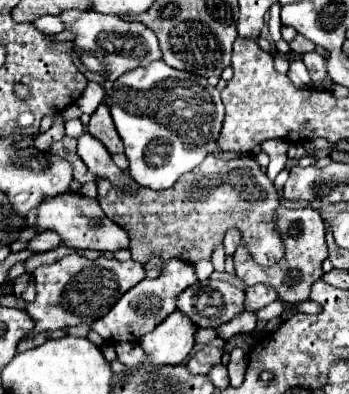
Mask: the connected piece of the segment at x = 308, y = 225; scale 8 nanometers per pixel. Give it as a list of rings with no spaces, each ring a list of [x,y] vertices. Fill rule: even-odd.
[[[278,208],[276,210],[276,230],[280,232],[282,244],[284,244],[284,256],[272,264],[272,266],[260,266],[252,260],[252,254],[248,252],[248,248],[244,248],[244,244],[238,246],[238,250],[234,252],[234,266],[236,266],[236,276],[244,280],[246,286],[254,286],[254,284],[268,284],[272,288],[276,288],[276,294],[280,300],[294,304],[294,302],[302,302],[308,300],[310,294],[310,286],[322,278],[322,262],[328,258],[328,248],[326,248],[326,240],[324,240],[324,222],[320,218],[320,212],[314,208],[302,208],[302,210],[286,210],[286,208]]]

